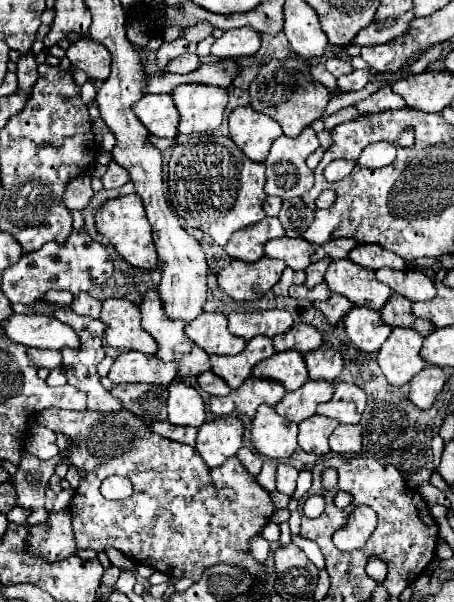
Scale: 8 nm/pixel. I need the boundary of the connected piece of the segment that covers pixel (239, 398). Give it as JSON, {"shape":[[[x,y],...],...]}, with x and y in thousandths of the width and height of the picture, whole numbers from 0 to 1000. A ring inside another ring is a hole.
{"shape":[[[551,625],[529,645],[511,648],[502,658],[467,658],[463,661],[463,684],[476,691],[511,691],[511,688],[542,688],[559,694],[564,678],[573,671],[604,674],[630,654],[626,641],[608,631],[573,631]]]}

